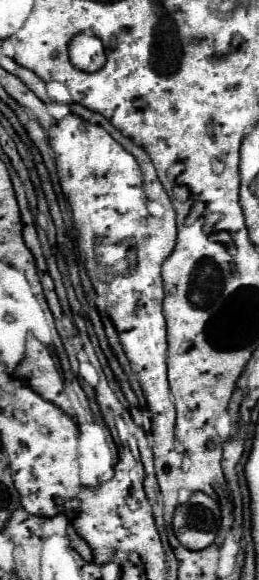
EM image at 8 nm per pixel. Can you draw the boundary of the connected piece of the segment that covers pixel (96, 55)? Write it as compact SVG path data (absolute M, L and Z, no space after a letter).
M79 33L71 39L69 59L77 69L87 71L87 73L99 71L107 61L103 43L95 35L89 35L89 33Z

